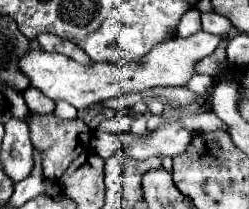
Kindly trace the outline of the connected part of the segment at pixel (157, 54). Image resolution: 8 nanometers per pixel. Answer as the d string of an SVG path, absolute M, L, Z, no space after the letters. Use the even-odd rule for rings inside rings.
M196 32L188 38L172 38L168 42L162 42L154 46L144 58L142 64L128 64L128 66L116 66L116 64L94 64L90 68L82 68L82 64L74 64L74 60L66 60L66 56L48 54L36 48L30 48L18 64L18 70L30 80L32 88L38 88L42 94L46 94L52 100L66 100L78 110L102 102L114 96L130 94L130 92L142 92L154 86L184 86L188 80L196 74L194 66L202 58L210 56L222 38L210 36L206 32Z

